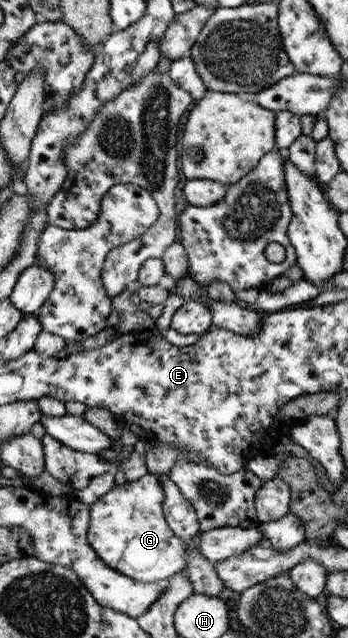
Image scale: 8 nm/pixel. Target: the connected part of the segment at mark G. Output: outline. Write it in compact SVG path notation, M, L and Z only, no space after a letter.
M147 474L138 481L117 485L90 508L88 543L98 557L116 571L141 582L168 580L190 561L187 544L172 531L164 511L166 495L158 477Z

